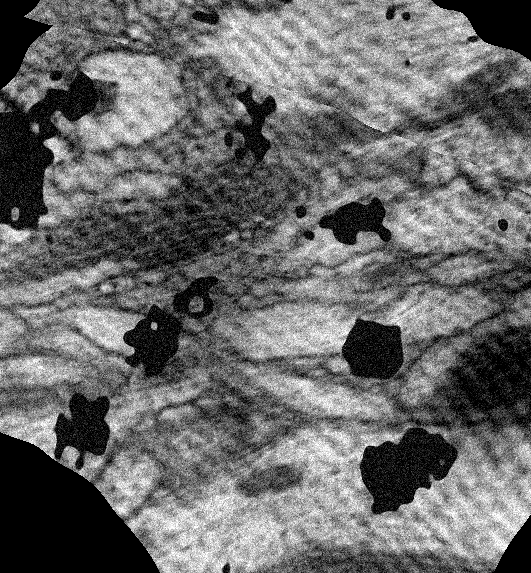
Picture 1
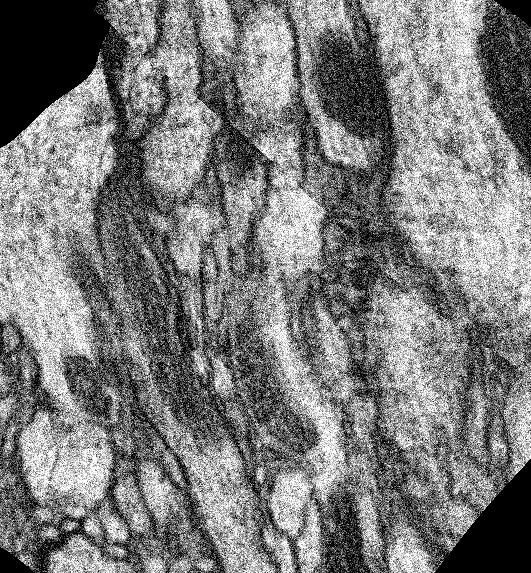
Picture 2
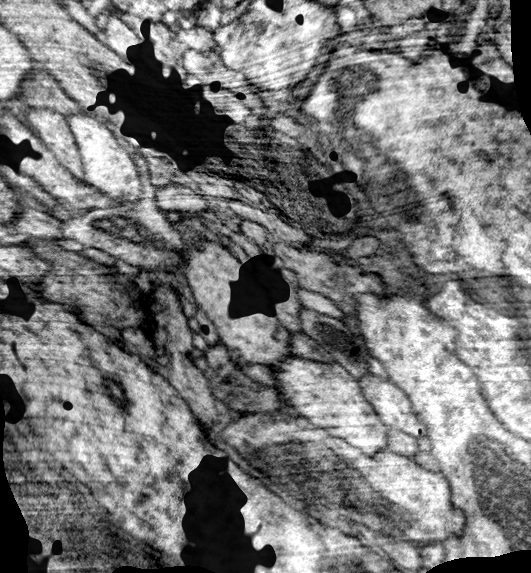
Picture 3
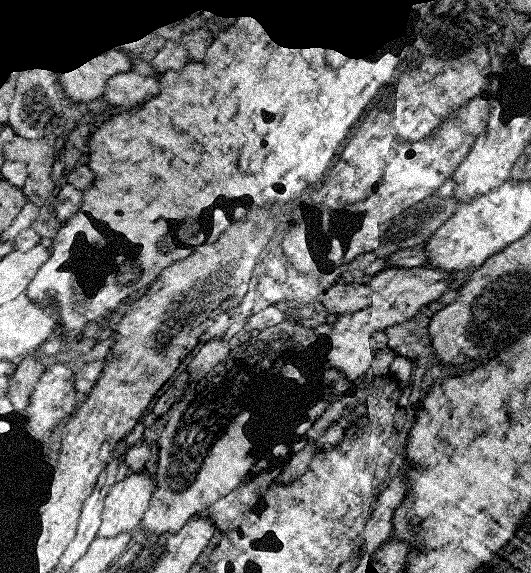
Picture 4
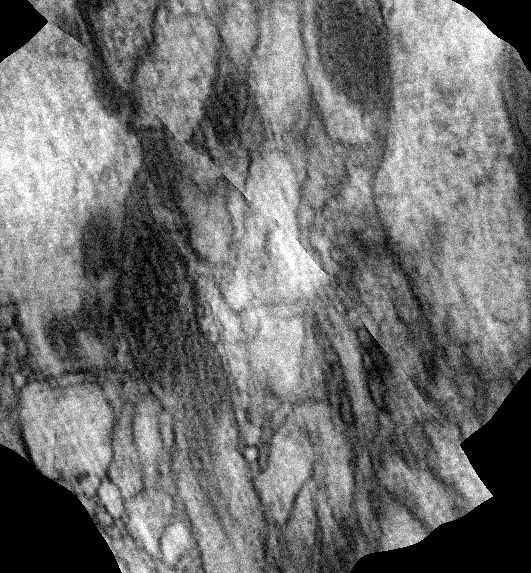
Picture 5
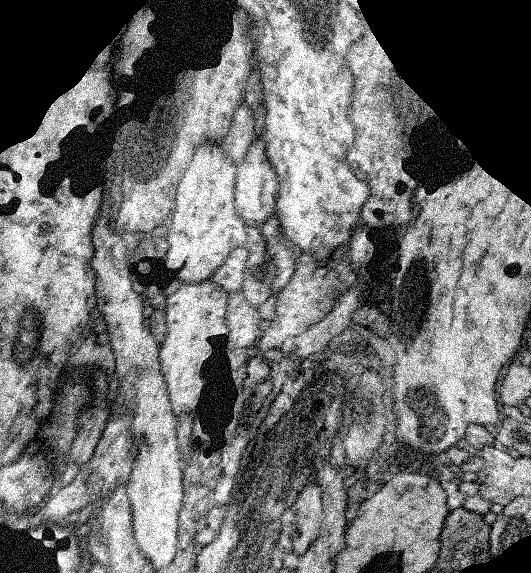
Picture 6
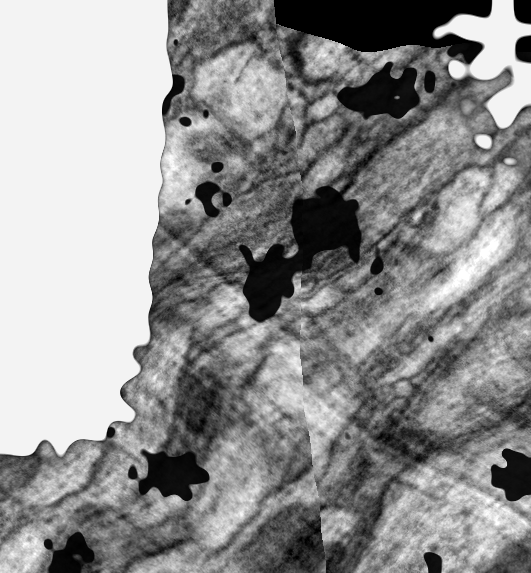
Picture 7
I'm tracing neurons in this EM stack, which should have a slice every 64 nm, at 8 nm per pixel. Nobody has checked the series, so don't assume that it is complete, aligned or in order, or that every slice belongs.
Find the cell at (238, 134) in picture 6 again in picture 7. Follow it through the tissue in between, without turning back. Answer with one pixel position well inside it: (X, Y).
(173, 532)

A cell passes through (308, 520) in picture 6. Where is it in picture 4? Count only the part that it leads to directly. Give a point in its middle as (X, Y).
(53, 399)

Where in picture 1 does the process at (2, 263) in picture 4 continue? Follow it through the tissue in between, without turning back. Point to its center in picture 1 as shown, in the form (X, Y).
(127, 97)

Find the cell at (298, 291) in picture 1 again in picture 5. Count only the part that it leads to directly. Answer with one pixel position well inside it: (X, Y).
(260, 217)

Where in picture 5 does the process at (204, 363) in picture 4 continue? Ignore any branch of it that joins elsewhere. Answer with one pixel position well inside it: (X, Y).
(231, 320)

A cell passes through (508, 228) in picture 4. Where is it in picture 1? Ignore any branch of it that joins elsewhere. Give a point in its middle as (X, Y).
(425, 311)

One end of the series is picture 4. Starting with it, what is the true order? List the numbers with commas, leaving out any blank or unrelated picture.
4, 2, 7, 5, 3, 1, 6

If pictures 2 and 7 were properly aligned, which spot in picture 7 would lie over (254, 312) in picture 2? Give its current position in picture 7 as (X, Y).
(324, 353)

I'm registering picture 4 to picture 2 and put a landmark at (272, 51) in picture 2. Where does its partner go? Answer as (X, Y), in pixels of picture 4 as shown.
(494, 228)

